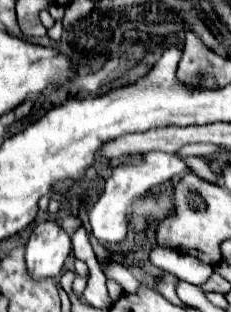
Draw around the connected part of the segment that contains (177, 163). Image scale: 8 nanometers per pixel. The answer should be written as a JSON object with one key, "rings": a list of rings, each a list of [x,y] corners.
{"rings":[[[149,152],[149,154],[145,154],[145,158],[139,164],[115,168],[115,174],[111,174],[111,178],[107,178],[97,204],[93,204],[93,208],[89,212],[93,236],[105,244],[121,242],[127,236],[127,210],[131,206],[131,200],[135,200],[137,196],[141,196],[143,192],[147,192],[153,186],[179,180],[187,172],[191,172],[191,170],[189,170],[189,166],[185,166],[185,162],[181,158],[177,158],[175,154],[163,154],[163,152]]]}

